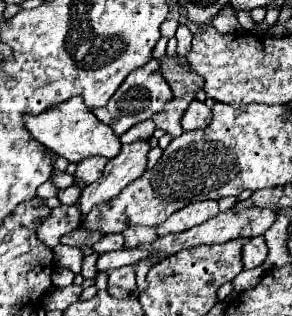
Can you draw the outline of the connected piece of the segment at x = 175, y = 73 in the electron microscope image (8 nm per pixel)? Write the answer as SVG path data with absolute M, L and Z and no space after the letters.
M164 55L158 59L160 71L166 83L170 85L174 97L182 97L184 93L198 93L202 89L202 79L189 68L177 63L175 56Z

